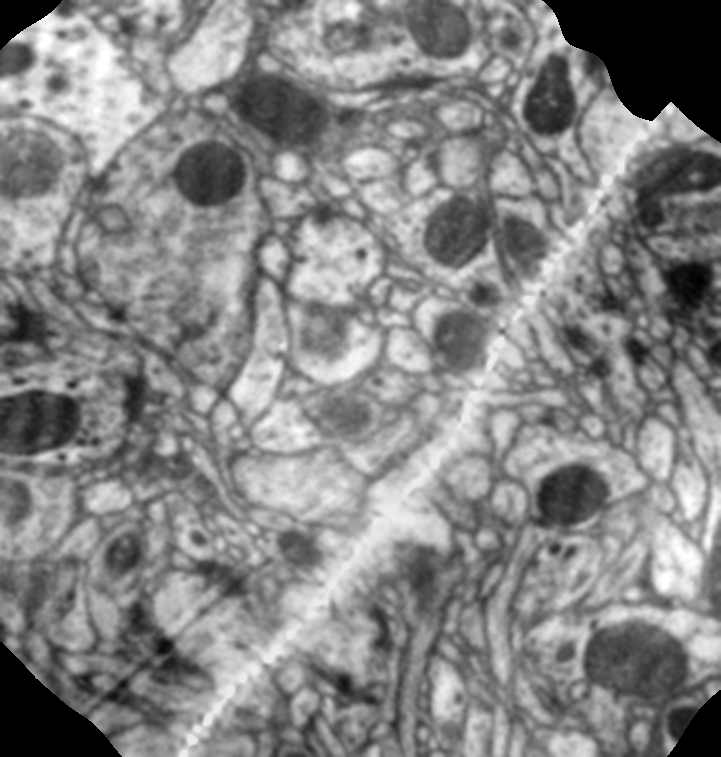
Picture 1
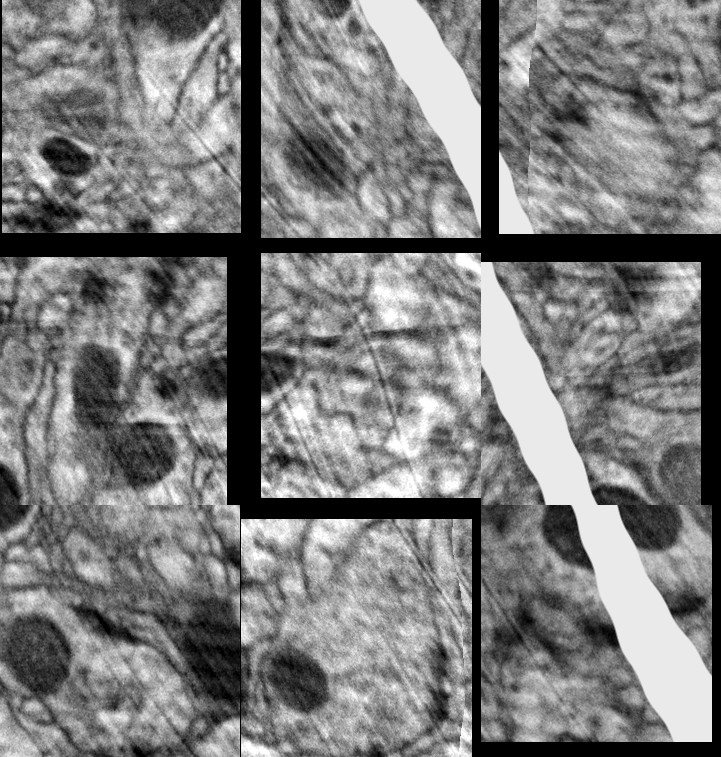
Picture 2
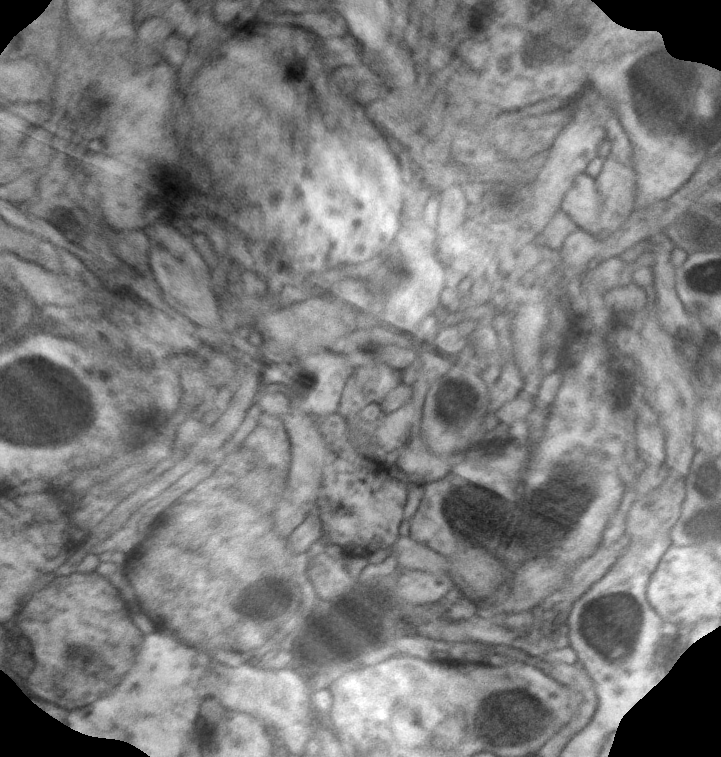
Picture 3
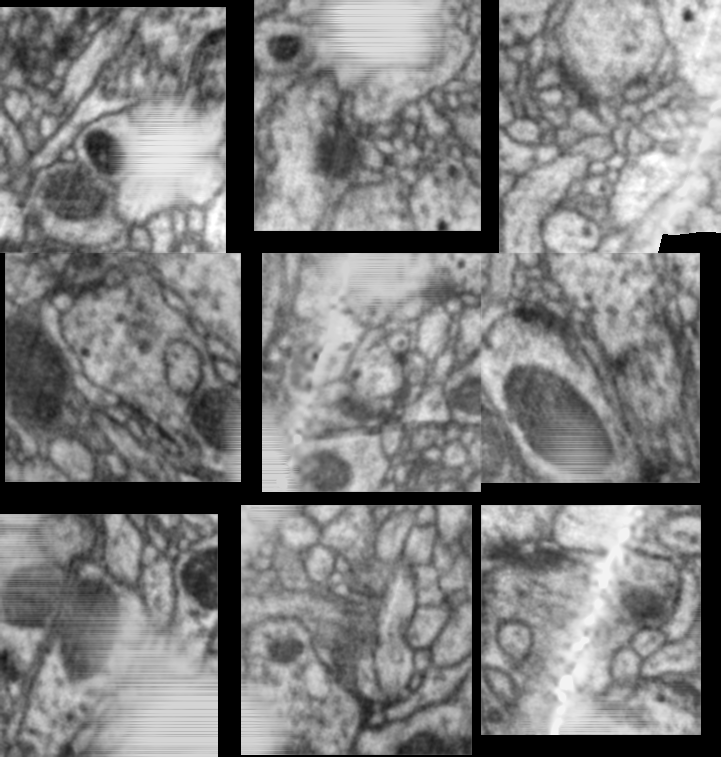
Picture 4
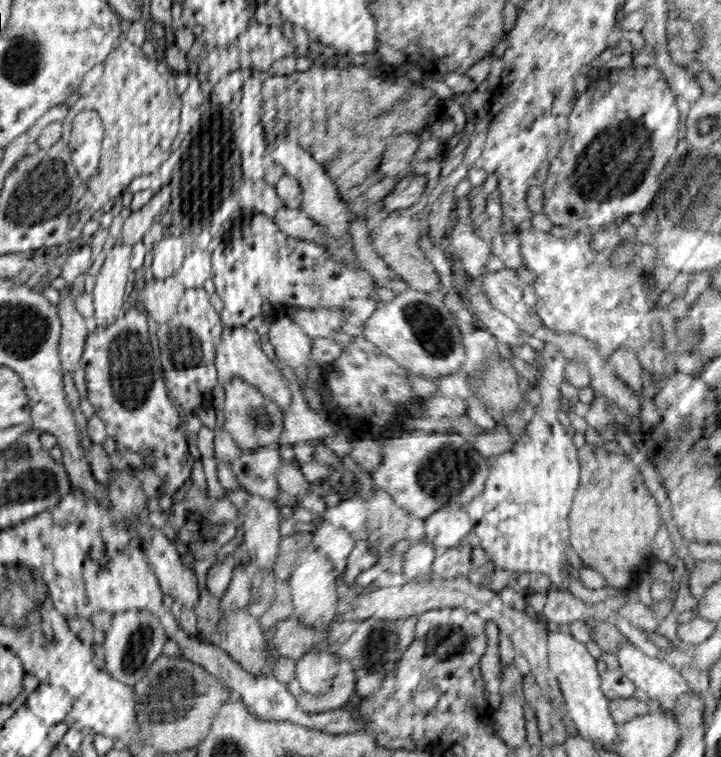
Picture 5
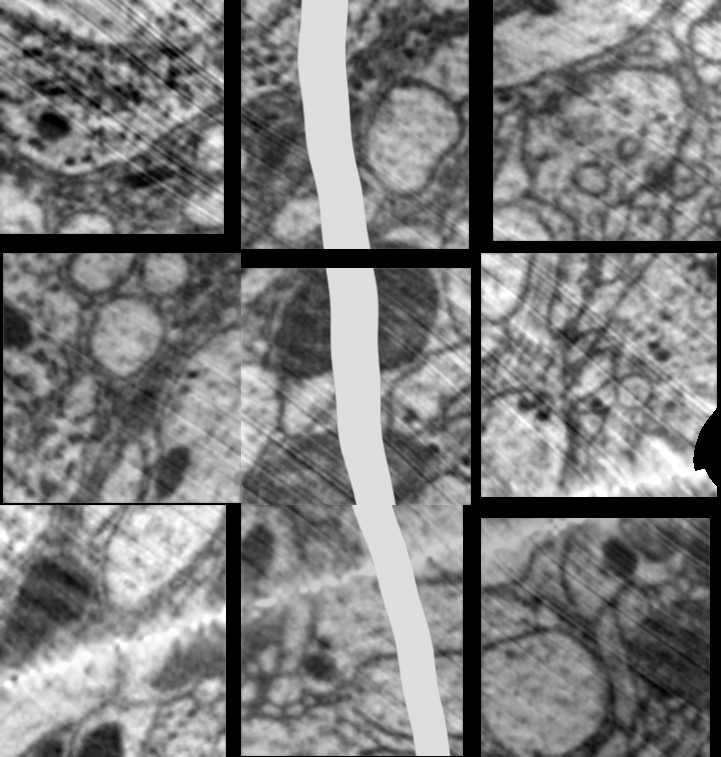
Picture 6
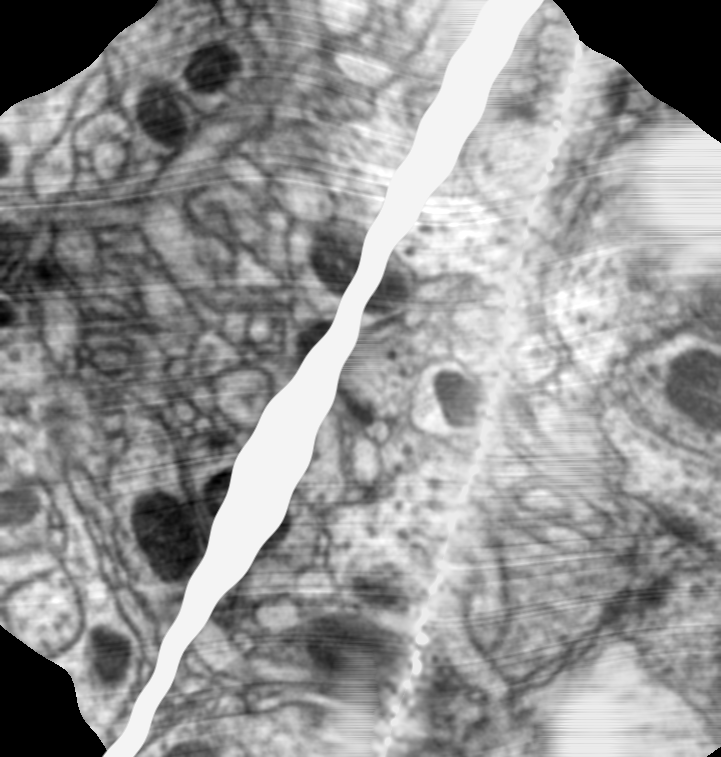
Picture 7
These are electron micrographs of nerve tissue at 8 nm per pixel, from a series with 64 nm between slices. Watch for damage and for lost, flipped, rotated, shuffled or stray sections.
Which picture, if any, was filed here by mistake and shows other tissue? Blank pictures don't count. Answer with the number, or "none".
6

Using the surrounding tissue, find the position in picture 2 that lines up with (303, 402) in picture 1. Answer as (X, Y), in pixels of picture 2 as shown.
(392, 437)

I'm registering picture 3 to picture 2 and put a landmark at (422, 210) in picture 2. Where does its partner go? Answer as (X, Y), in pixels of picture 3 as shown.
(408, 208)

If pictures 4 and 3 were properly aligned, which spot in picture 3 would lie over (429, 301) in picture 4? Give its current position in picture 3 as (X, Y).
(368, 453)

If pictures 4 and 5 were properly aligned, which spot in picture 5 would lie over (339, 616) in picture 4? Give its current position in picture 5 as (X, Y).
(384, 612)

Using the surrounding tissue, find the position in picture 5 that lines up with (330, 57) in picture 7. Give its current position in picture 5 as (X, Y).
(543, 616)

